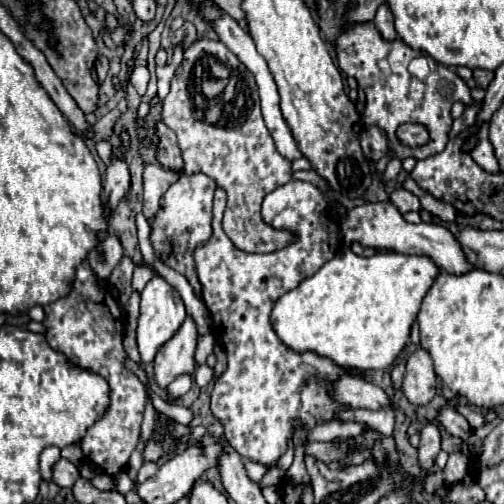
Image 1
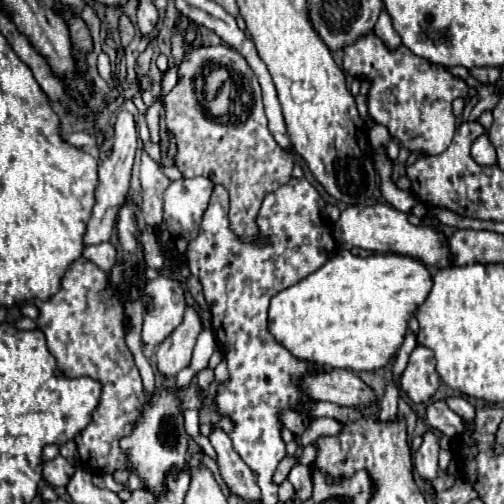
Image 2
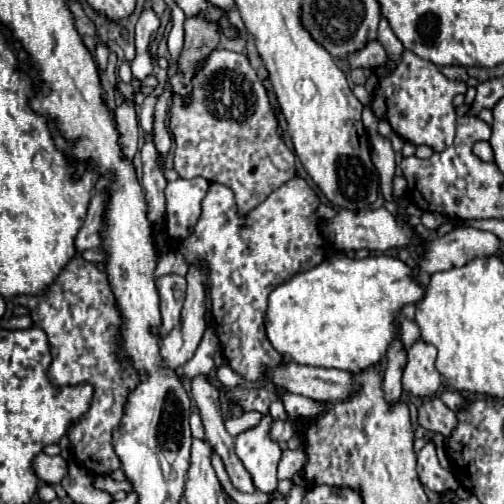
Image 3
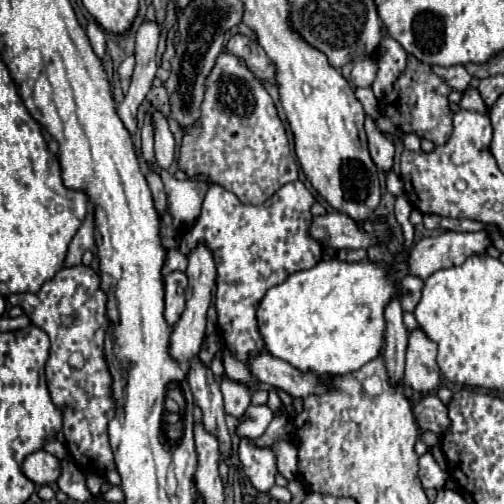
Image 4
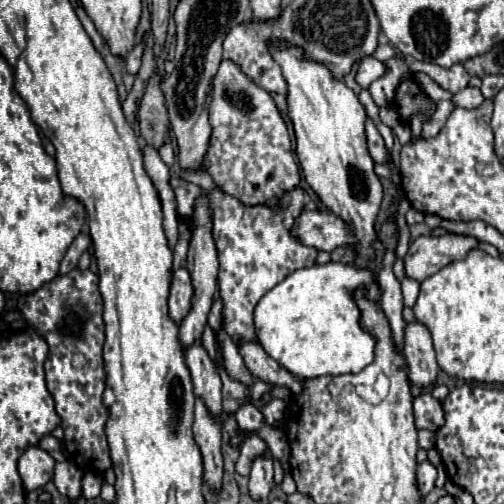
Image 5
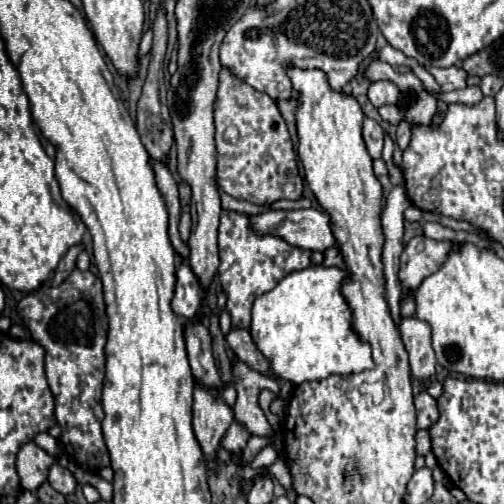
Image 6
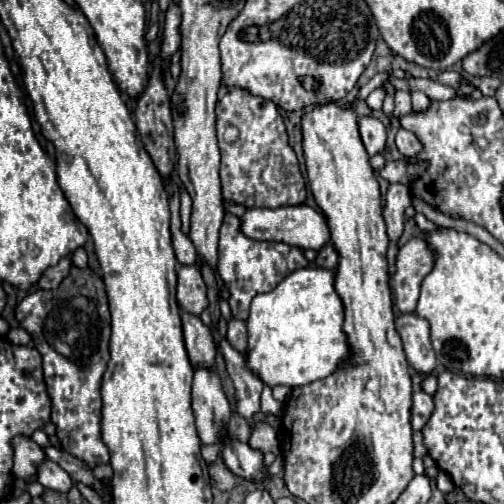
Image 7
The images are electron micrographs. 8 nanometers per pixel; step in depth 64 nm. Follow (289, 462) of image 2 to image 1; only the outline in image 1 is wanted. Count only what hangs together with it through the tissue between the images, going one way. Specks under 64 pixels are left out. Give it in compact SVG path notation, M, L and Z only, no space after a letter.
M270 468L270 470L266 472L266 476L258 482L258 486L260 486L260 488L264 488L264 486L278 486L278 482L282 480L282 476L284 476L284 472L282 472L280 468Z

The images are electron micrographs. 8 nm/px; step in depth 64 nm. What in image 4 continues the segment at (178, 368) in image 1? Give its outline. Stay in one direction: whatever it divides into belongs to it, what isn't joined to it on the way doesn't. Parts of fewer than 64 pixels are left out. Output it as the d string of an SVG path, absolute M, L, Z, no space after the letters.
M204 242L198 244L198 248L190 254L190 264L186 270L188 276L188 292L186 292L186 308L178 320L178 324L172 328L170 332L170 346L168 346L168 354L182 366L188 368L188 360L192 360L204 340L204 330L206 330L206 310L210 306L210 298L212 298L212 288L214 288L214 280L216 280L216 264L212 260L210 250L206 248Z

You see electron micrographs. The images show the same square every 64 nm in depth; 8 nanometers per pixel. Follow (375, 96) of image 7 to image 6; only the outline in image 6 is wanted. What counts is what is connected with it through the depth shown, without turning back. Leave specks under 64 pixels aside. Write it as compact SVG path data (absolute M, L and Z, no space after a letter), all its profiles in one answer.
M380 80L372 82L368 88L368 98L374 104L374 108L380 108L384 104L394 104L398 98L398 88L390 80Z

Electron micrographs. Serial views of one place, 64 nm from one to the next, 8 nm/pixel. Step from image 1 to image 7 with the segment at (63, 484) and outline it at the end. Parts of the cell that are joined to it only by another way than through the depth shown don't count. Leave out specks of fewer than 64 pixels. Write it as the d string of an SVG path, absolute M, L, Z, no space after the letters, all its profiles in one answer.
M24 436L14 438L12 446L14 446L14 476L26 482L34 482L40 464L46 460L44 450Z

